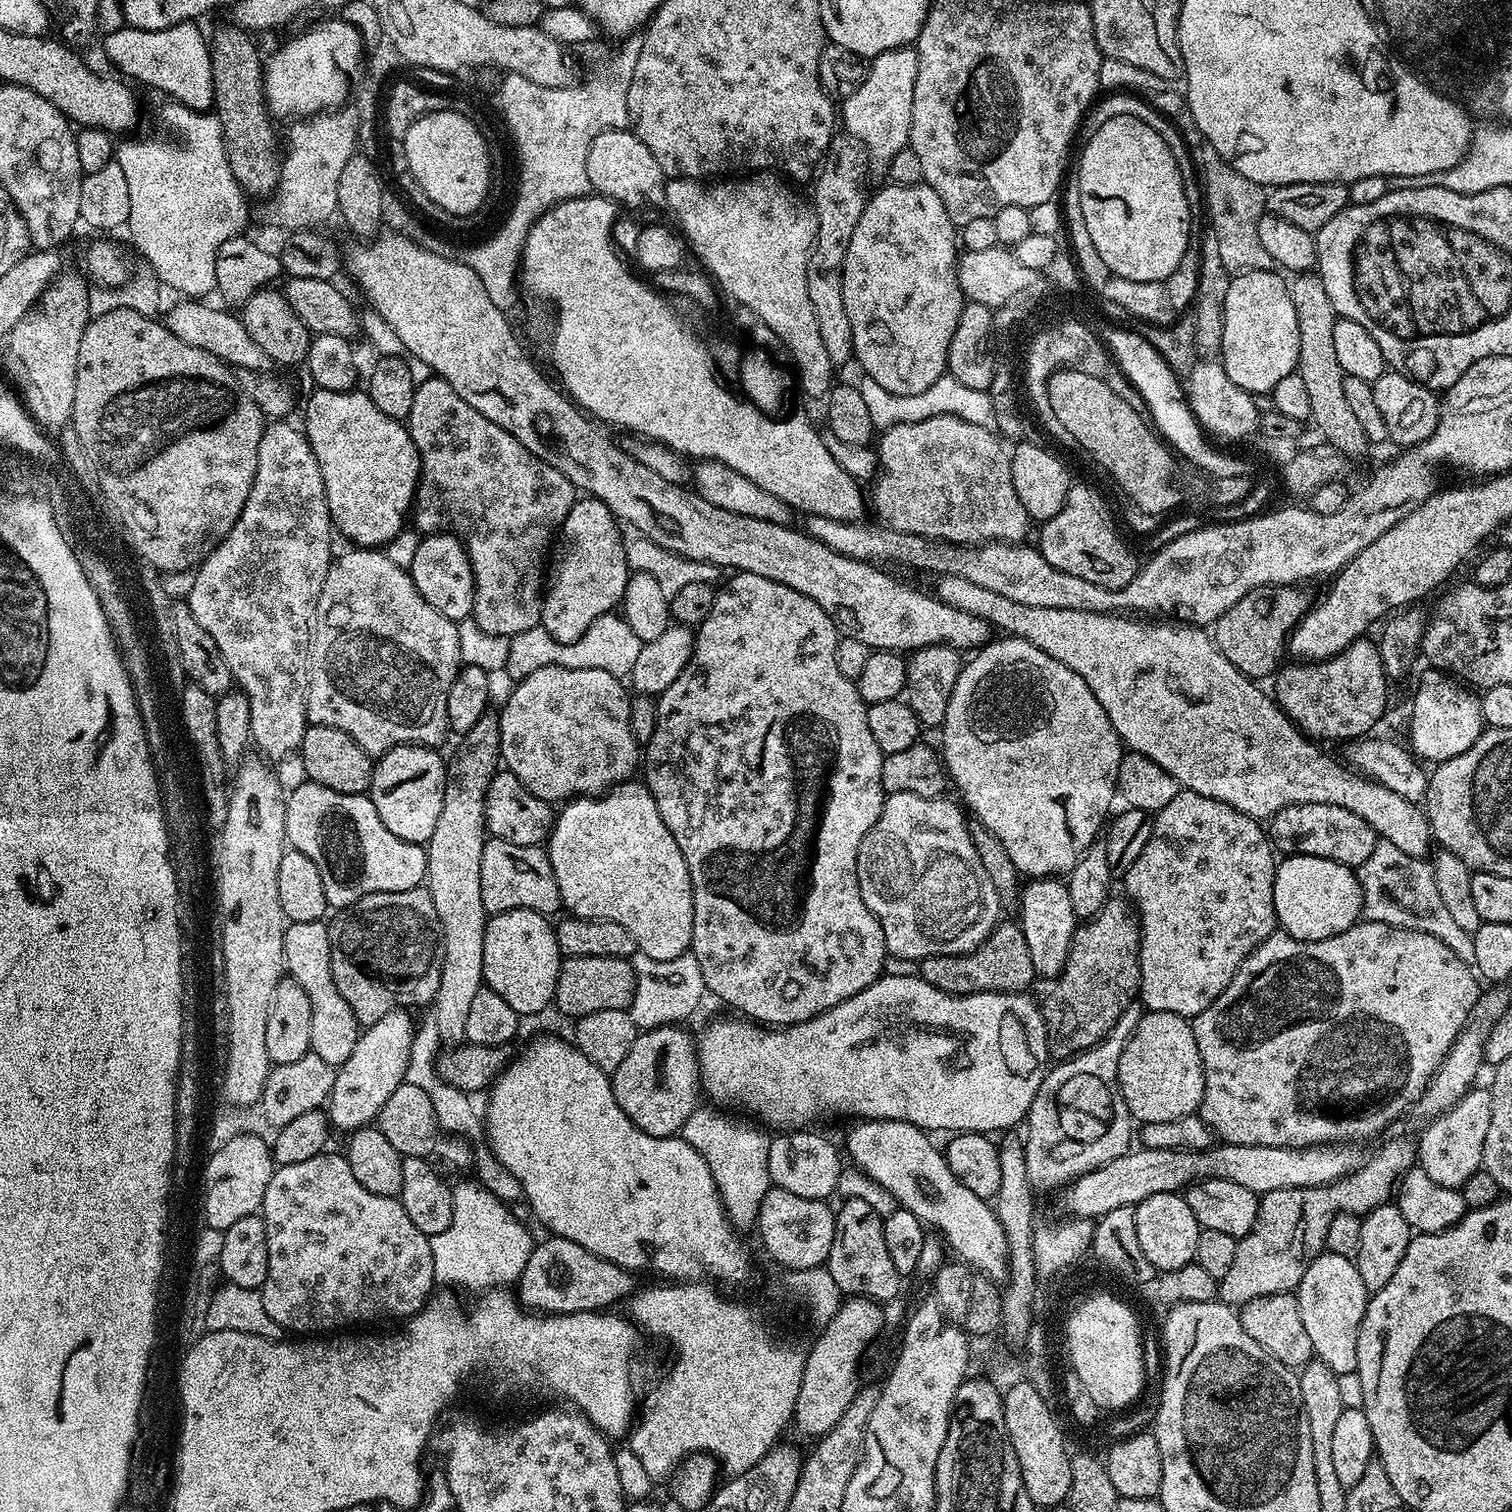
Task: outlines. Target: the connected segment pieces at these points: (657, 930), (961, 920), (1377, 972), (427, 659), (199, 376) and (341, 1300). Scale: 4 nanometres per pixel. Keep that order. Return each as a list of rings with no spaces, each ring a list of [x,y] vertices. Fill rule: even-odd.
[[[629,778],[624,781],[623,784],[615,784],[612,788],[609,788],[607,792],[597,795],[595,798],[590,796],[578,796],[575,797],[563,805],[564,808],[555,813],[552,827],[548,833],[548,839],[546,841],[546,851],[548,853],[548,861],[550,866],[554,870],[554,878],[558,882],[558,894],[560,895],[560,903],[571,915],[582,918],[583,920],[609,920],[610,922],[618,922],[618,926],[622,926],[626,930],[630,930],[630,938],[634,938],[639,955],[649,956],[655,960],[669,960],[670,958],[678,958],[685,955],[692,947],[692,931],[694,930],[694,898],[692,897],[692,883],[690,882],[690,870],[686,866],[686,858],[682,858],[682,850],[678,850],[678,842],[674,842],[674,834],[670,834],[670,830],[666,830],[666,822],[662,822],[662,814],[658,814],[658,802],[654,802],[654,798],[650,794],[648,785],[641,782],[636,778]]]
[[[893,792],[885,799],[878,822],[870,826],[866,838],[862,838],[862,846],[858,846],[856,873],[862,902],[866,902],[882,926],[889,956],[917,962],[931,956],[961,956],[973,952],[1001,919],[998,890],[994,890],[994,882],[990,882],[990,874],[986,874],[978,850],[974,850],[965,813],[961,805],[956,804],[951,804],[948,798],[922,798],[918,794]]]
[[[1366,919],[1342,934],[1321,940],[1299,940],[1283,930],[1271,932],[1266,942],[1244,959],[1230,986],[1218,994],[1215,1002],[1202,1010],[1202,1014],[1191,1017],[1194,1042],[1198,1042],[1198,1054],[1202,1054],[1204,1067],[1204,1097],[1198,1115],[1225,1144],[1313,1148],[1315,1144],[1347,1144],[1378,1135],[1419,1100],[1482,999],[1477,973],[1450,950],[1447,939],[1438,937],[1431,932],[1411,932],[1409,928]]]
[[[357,547],[352,551],[356,552],[348,552],[345,556],[337,555],[333,559],[326,574],[326,582],[322,582],[322,594],[316,607],[316,623],[312,626],[312,645],[308,647],[308,687],[304,701],[307,723],[334,726],[338,730],[346,730],[346,734],[350,734],[350,738],[354,738],[354,742],[358,742],[358,746],[362,746],[362,750],[366,750],[369,756],[373,758],[383,756],[385,752],[390,751],[391,748],[399,744],[440,746],[440,743],[444,740],[444,735],[449,735],[450,732],[448,719],[446,718],[446,694],[450,694],[450,686],[454,682],[457,672],[462,667],[459,654],[458,630],[456,628],[457,621],[446,618],[446,614],[438,614],[438,610],[434,610],[434,606],[430,606],[428,608],[420,608],[420,614],[418,614],[418,608],[416,608],[416,612],[414,610],[408,612],[406,608],[400,608],[396,612],[396,622],[394,622],[394,618],[390,618],[390,622],[380,622],[380,606],[366,606],[366,578],[374,578],[374,582],[380,580],[380,584],[384,580],[388,586],[392,586],[392,594],[396,590],[396,596],[392,596],[392,598],[398,598],[398,602],[404,602],[404,600],[412,602],[412,600],[418,599],[419,596],[414,596],[416,587],[411,575],[405,569],[396,566],[384,550]],[[396,626],[404,626],[404,630],[408,630],[406,638],[398,638],[400,634],[396,634]]]
[[[116,309],[108,314],[93,316],[82,334],[82,346],[78,346],[78,374],[74,386],[71,425],[80,429],[88,453],[91,453],[96,465],[99,465],[100,479],[104,480],[104,492],[112,496],[112,504],[116,504],[116,508],[124,512],[128,528],[136,532],[136,548],[140,548],[140,552],[144,552],[148,559],[160,564],[165,573],[195,569],[201,560],[206,559],[224,541],[224,536],[230,534],[234,522],[238,522],[238,514],[242,514],[242,506],[246,506],[250,486],[254,486],[254,474],[258,470],[258,442],[262,442],[266,417],[254,402],[254,398],[246,394],[243,383],[238,376],[236,380],[235,375],[237,376],[237,373],[214,354],[182,342],[182,338],[178,338],[169,330],[167,323],[140,314],[137,310]]]
[[[325,1150],[306,1162],[277,1167],[270,1186],[266,1186],[262,1215],[266,1226],[268,1273],[259,1292],[266,1313],[289,1333],[328,1334],[363,1320],[400,1322],[422,1311],[433,1295],[436,1275],[429,1236],[410,1222],[410,1214],[406,1214],[397,1197],[370,1194],[370,1190],[354,1178],[347,1155]]]

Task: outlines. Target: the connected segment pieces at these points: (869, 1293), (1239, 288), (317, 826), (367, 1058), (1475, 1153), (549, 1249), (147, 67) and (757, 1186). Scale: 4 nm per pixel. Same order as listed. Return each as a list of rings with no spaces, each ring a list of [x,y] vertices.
[[[862,1198],[844,1200],[841,1205],[835,1209],[834,1242],[826,1261],[830,1278],[834,1278],[838,1290],[848,1298],[862,1296],[877,1302],[894,1299],[900,1292],[902,1278],[898,1270],[894,1270],[894,1261],[886,1250],[884,1217],[867,1202],[862,1202]]]
[[[1279,271],[1242,272],[1232,276],[1224,303],[1224,329],[1218,356],[1234,386],[1253,394],[1271,394],[1274,386],[1296,371],[1298,314],[1290,302],[1289,281]]]
[[[303,782],[286,796],[286,822],[284,835],[287,843],[296,848],[306,858],[311,858],[314,866],[322,873],[322,886],[326,889],[326,898],[333,909],[343,910],[348,905],[358,902],[366,894],[375,892],[401,892],[421,887],[426,870],[426,851],[419,844],[402,842],[402,838],[390,834],[374,810],[371,795],[338,794],[321,784]]]
[[[397,1010],[378,1018],[378,1022],[367,1025],[361,1031],[358,1042],[354,1046],[354,1054],[350,1054],[348,1061],[336,1068],[332,1093],[328,1095],[326,1101],[326,1113],[333,1129],[355,1130],[371,1125],[379,1117],[380,1108],[386,1106],[386,1098],[390,1098],[390,1094],[394,1094],[394,1090],[398,1090],[398,1086],[405,1083],[404,1075],[414,1033],[414,1023],[412,1024],[408,1016],[411,1015],[407,1011]]]
[[[1480,1087],[1469,1088],[1456,1105],[1432,1116],[1418,1139],[1418,1166],[1438,1186],[1463,1189],[1466,1178],[1481,1171],[1486,1134],[1490,1131],[1492,1093],[1487,1087]]]
[[[545,1235],[545,1240],[535,1245],[526,1262],[526,1270],[522,1270],[518,1281],[518,1299],[525,1309],[537,1314],[574,1314],[575,1312],[599,1312],[611,1309],[618,1300],[625,1301],[637,1291],[637,1277],[614,1262],[606,1262],[606,1258],[598,1258],[598,1254],[590,1254],[578,1242],[570,1242],[570,1238]]]
[[[195,21],[176,23],[160,31],[119,26],[105,38],[104,52],[123,77],[156,88],[194,111],[208,112],[214,106],[213,66],[211,47],[200,26]]]
[[[698,1106],[690,1114],[690,1118],[686,1118],[686,1122],[681,1126],[678,1135],[690,1146],[694,1146],[694,1150],[698,1150],[698,1154],[702,1154],[702,1158],[706,1160],[706,1166],[710,1166],[720,1201],[724,1203],[724,1214],[728,1223],[736,1230],[748,1227],[751,1229],[758,1218],[762,1198],[766,1198],[768,1189],[773,1187],[768,1169],[769,1133],[759,1132],[758,1129],[751,1128],[748,1124],[739,1124],[736,1120],[727,1120],[726,1117],[720,1116],[721,1109],[719,1107],[708,1107],[712,1108]]]

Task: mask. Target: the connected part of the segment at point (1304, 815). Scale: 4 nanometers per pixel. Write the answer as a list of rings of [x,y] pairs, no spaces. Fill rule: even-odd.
[[[1295,804],[1278,810],[1271,817],[1270,839],[1277,853],[1317,856],[1355,870],[1362,862],[1366,862],[1366,858],[1370,858],[1378,837],[1370,822],[1358,818],[1358,814],[1350,814],[1350,810],[1342,810],[1342,806]]]

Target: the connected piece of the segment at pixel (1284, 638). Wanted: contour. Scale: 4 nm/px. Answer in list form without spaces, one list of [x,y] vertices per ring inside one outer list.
[[[1271,584],[1265,588],[1255,588],[1253,592],[1246,594],[1238,602],[1234,602],[1234,606],[1230,606],[1230,610],[1226,610],[1226,614],[1222,614],[1222,618],[1216,620],[1214,625],[1216,648],[1248,679],[1260,682],[1263,681],[1263,676],[1271,677],[1281,663],[1279,662],[1280,655],[1282,657],[1285,655],[1292,629],[1308,613],[1310,601],[1304,590],[1303,587],[1295,584]]]

